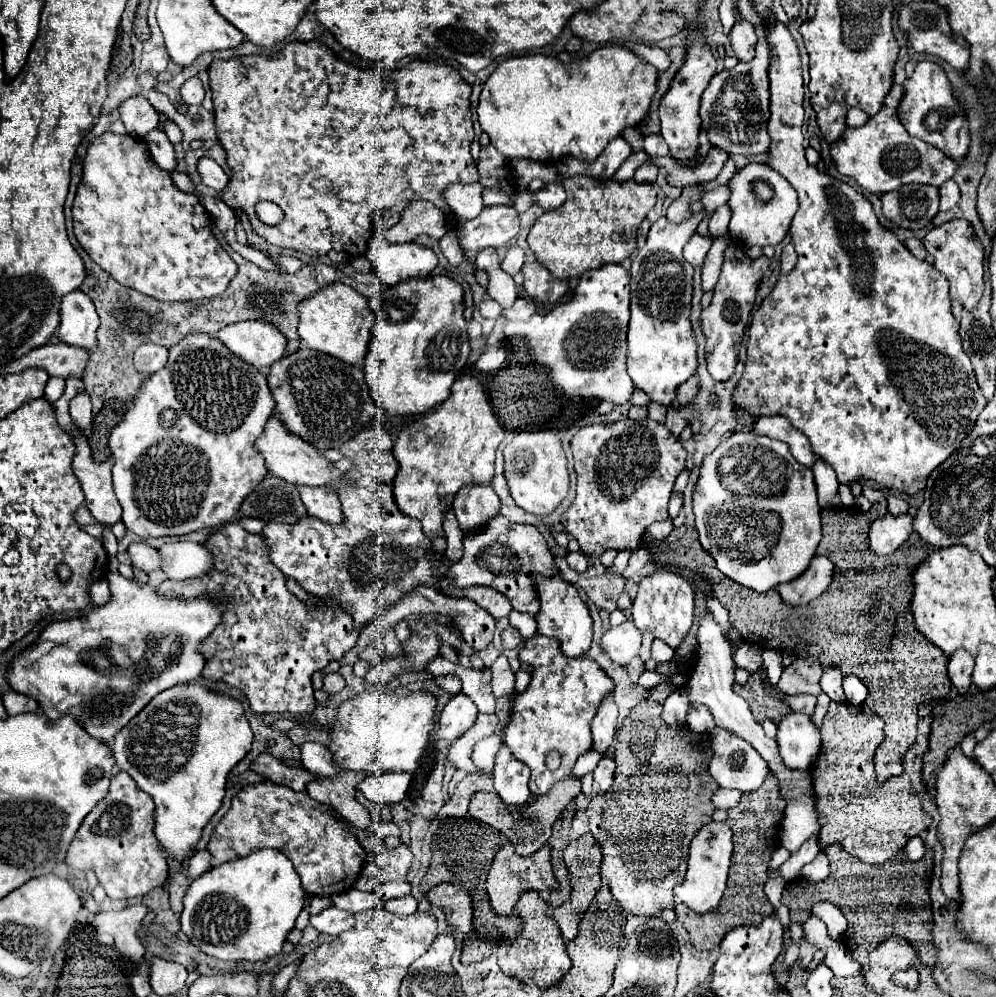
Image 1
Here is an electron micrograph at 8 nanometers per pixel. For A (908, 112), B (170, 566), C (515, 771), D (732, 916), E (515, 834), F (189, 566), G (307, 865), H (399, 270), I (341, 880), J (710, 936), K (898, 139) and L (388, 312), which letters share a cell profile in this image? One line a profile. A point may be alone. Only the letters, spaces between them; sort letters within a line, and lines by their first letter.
A
B F
C
D J
E
G I
H
K
L

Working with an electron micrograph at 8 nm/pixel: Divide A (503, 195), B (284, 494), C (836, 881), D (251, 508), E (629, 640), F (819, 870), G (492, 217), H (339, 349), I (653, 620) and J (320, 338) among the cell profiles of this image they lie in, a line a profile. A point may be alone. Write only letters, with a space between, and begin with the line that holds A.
A
B D
C
E
F
G
H J
I

